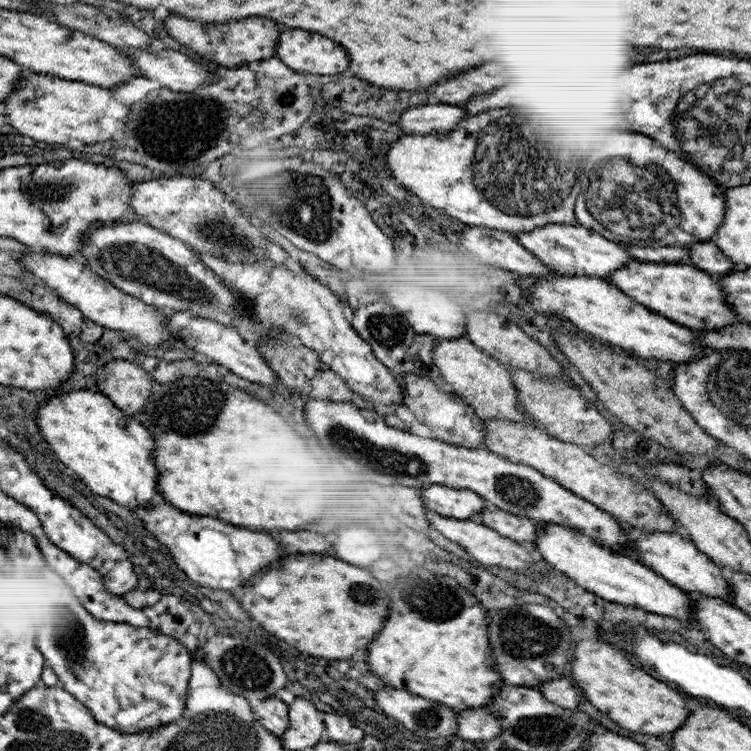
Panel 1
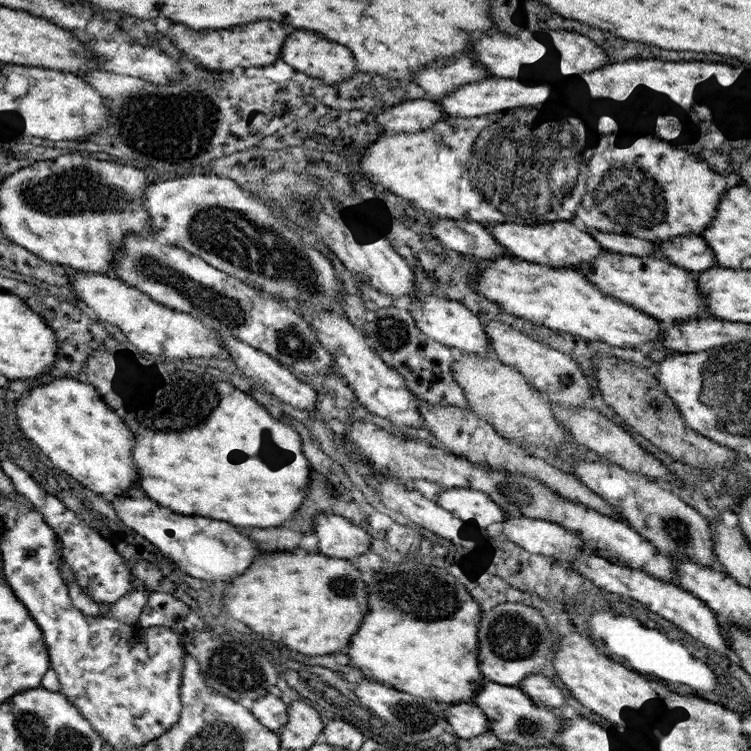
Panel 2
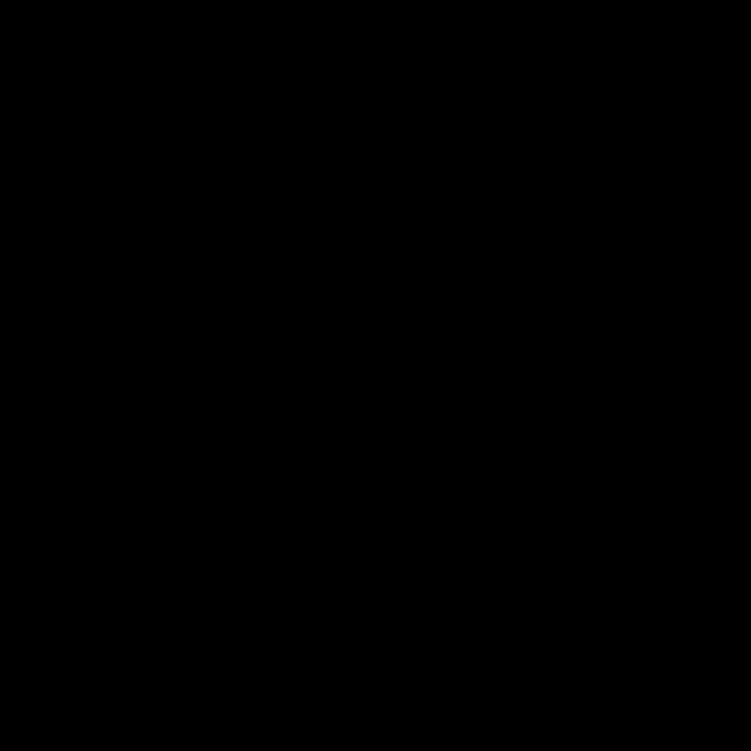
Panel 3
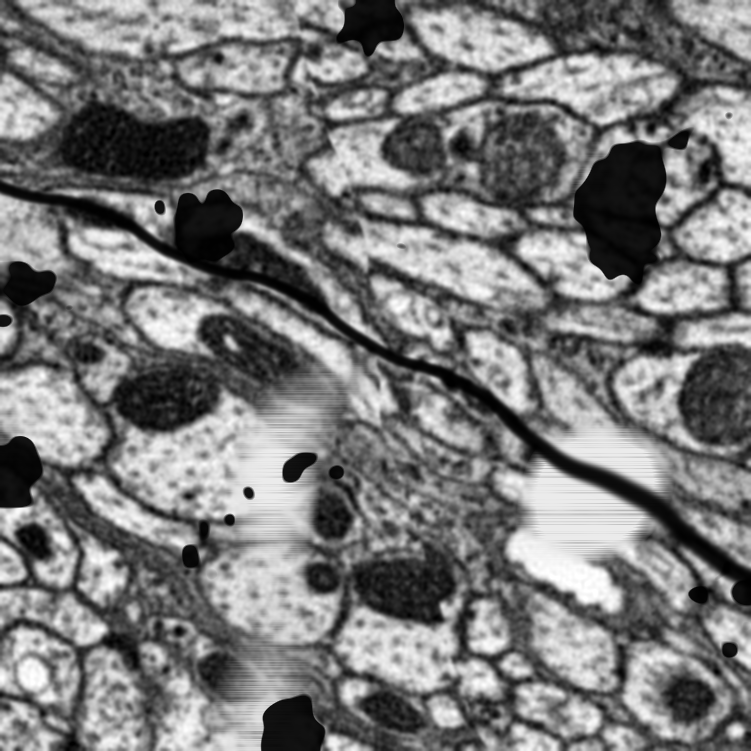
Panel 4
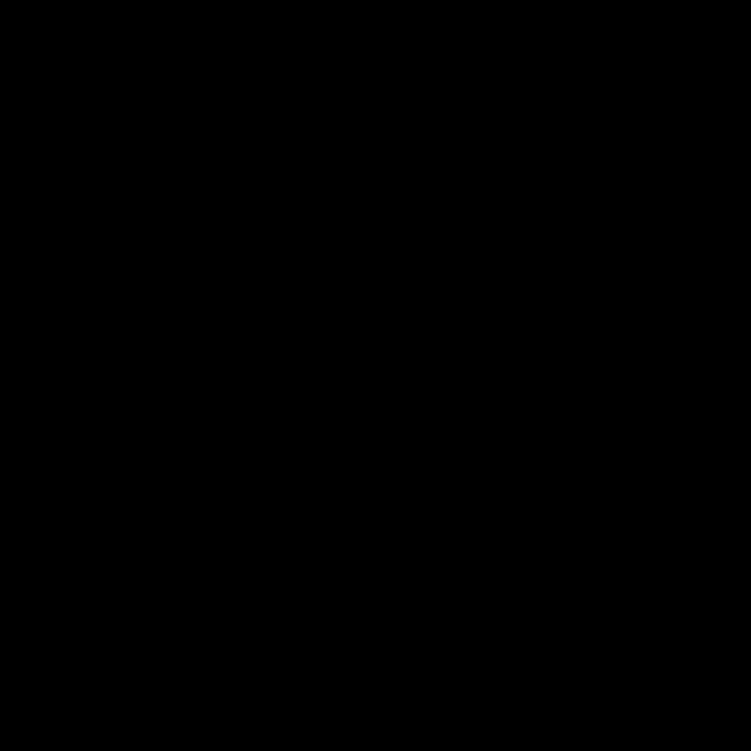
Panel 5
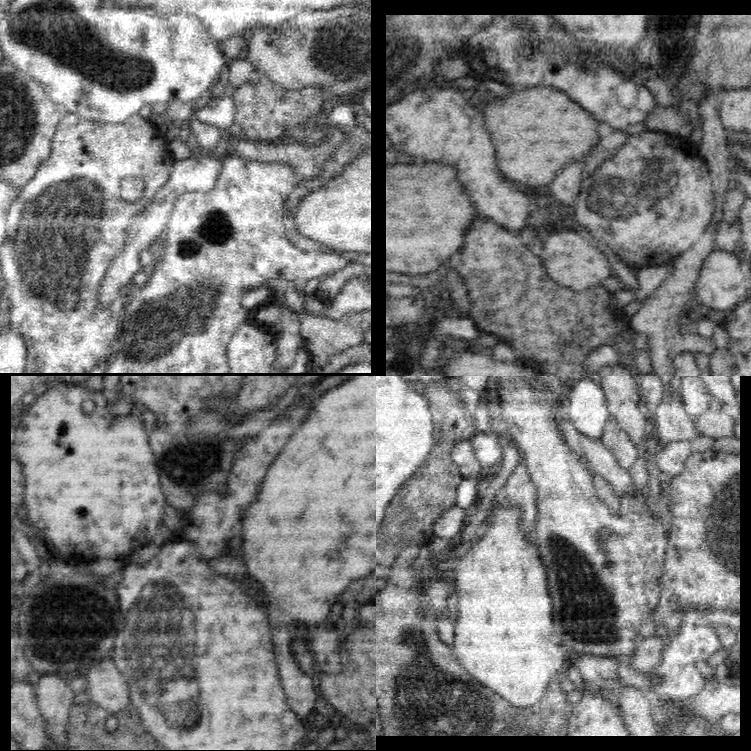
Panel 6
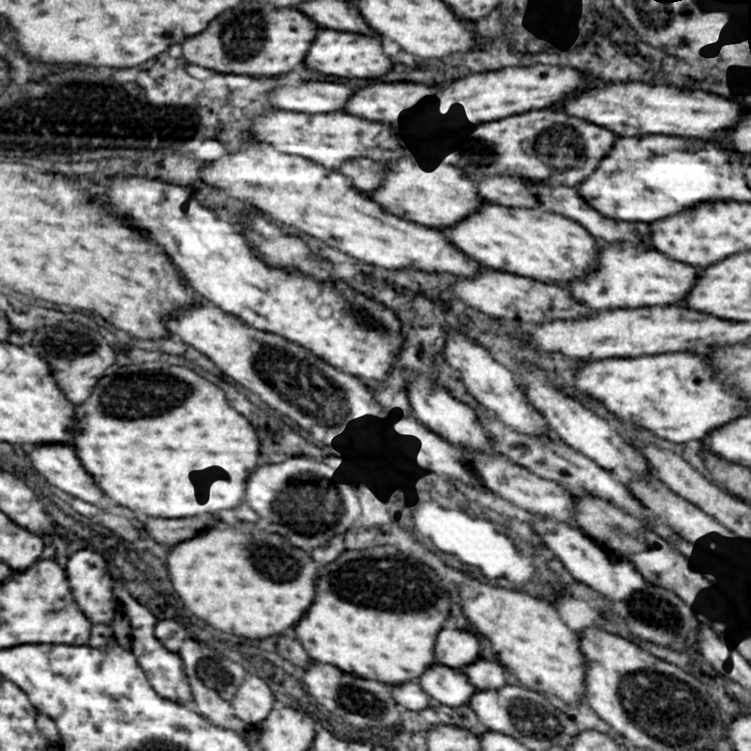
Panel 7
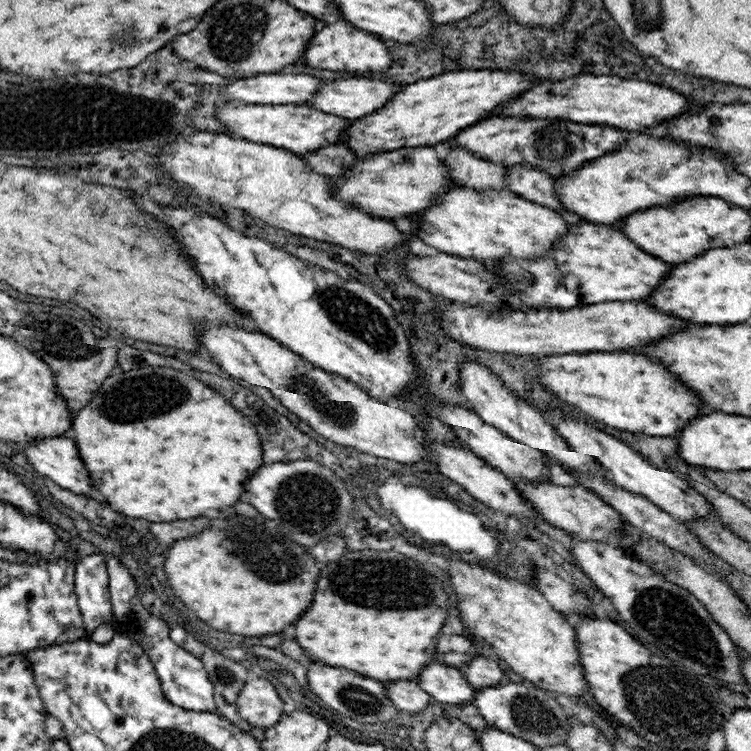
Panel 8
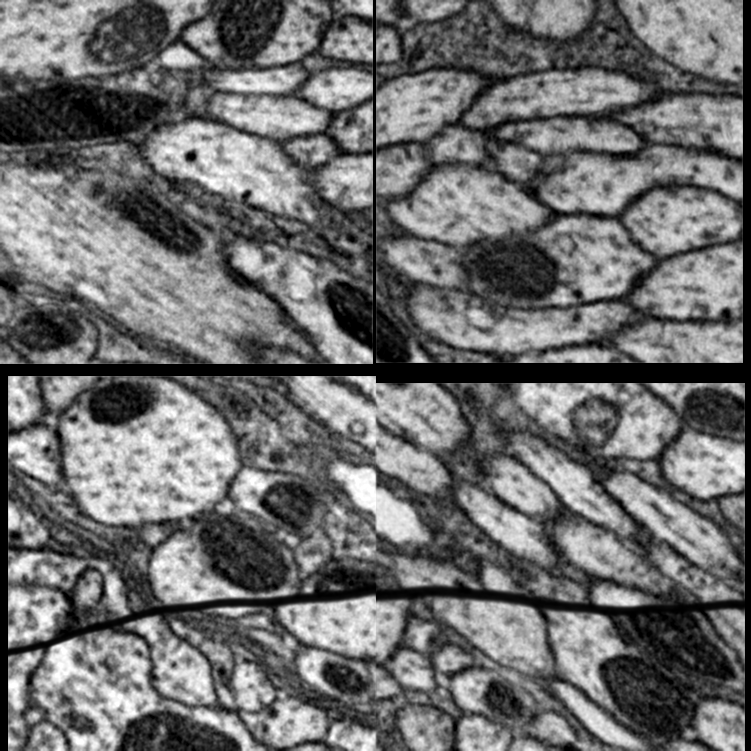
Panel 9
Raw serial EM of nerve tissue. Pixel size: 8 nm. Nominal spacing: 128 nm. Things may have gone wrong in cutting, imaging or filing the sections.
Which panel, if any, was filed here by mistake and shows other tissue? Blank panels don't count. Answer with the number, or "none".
6

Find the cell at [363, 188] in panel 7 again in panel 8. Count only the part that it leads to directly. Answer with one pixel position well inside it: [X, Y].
[333, 160]

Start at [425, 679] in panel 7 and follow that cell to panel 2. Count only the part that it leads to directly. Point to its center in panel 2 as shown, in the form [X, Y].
[511, 716]

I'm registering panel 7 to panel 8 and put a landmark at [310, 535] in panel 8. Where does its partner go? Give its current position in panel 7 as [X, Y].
[299, 532]

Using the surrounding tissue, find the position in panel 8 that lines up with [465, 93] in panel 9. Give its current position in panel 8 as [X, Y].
[462, 100]

